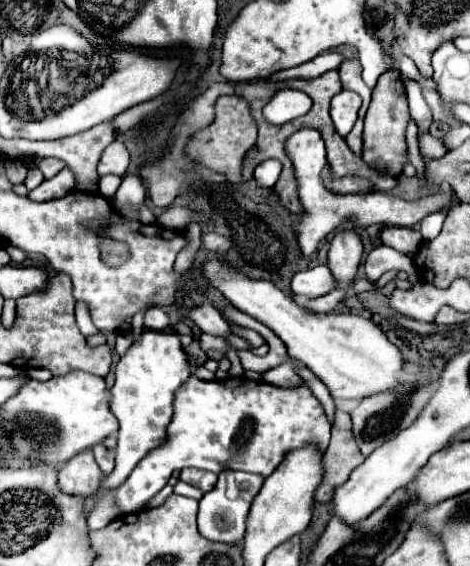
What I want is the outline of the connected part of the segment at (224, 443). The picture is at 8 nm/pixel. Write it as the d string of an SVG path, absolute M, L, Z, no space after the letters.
M191 376L181 386L181 390L177 390L175 414L167 428L167 434L169 434L167 442L163 446L159 446L157 450L151 450L147 454L147 458L141 460L141 464L137 464L137 468L129 474L129 478L117 488L115 506L123 514L139 512L143 508L143 504L149 498L153 498L167 484L173 470L179 470L185 466L211 470L215 474L219 474L225 468L231 468L231 470L261 474L267 478L281 464L285 454L291 450L313 444L321 452L325 452L325 448L329 444L329 428L331 428L331 424L327 420L327 414L325 414L321 402L313 396L313 392L307 386L277 388L277 386L271 386L265 382L247 380L245 376L205 382L205 380Z

